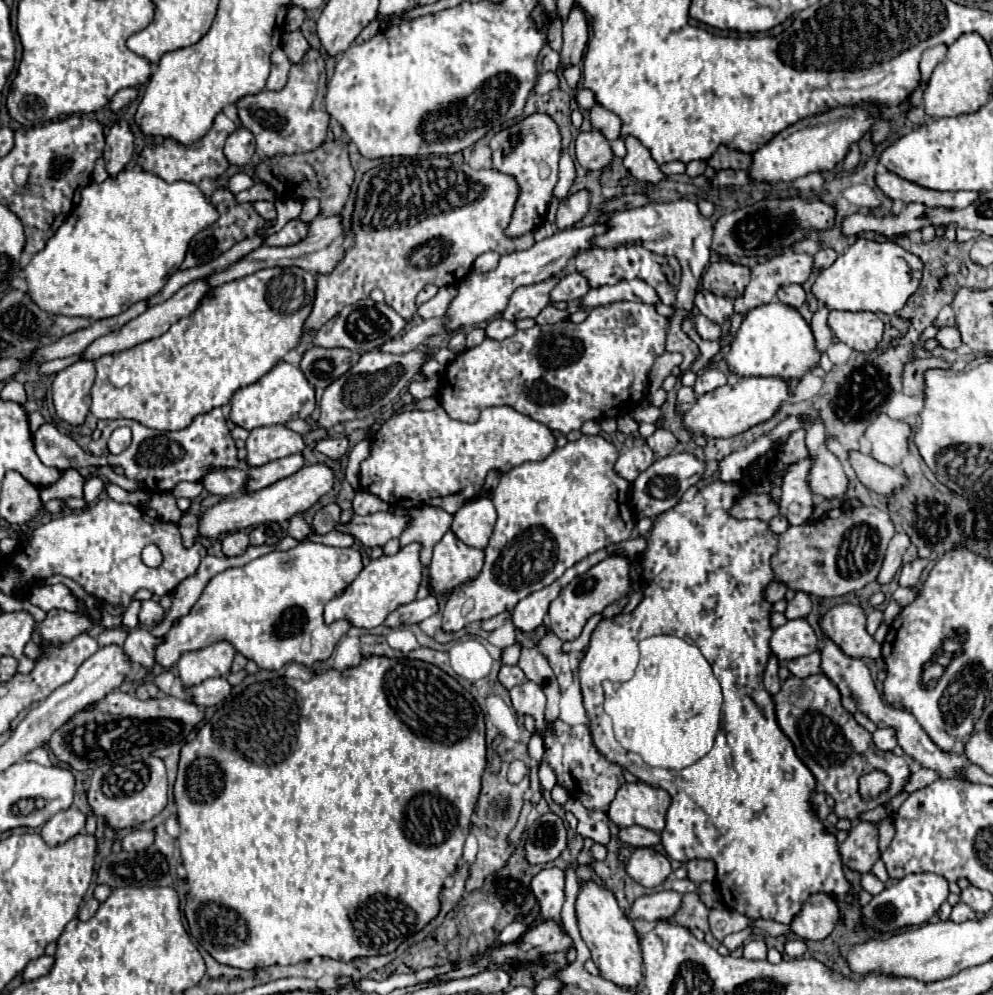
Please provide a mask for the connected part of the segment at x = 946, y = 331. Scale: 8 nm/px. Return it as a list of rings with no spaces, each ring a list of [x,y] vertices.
[[[950,326],[940,328],[938,334],[936,334],[936,340],[938,340],[938,344],[940,344],[942,348],[948,348],[948,350],[958,350],[958,348],[962,346],[958,330],[956,330],[956,328],[950,328]]]

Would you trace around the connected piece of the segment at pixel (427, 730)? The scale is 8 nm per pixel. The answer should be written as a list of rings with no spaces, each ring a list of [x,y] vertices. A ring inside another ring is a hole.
[[[370,656],[362,658],[362,662],[354,668],[348,668],[344,672],[338,670],[328,670],[324,674],[316,674],[312,680],[302,682],[294,678],[274,678],[268,682],[258,682],[250,684],[244,692],[232,696],[226,706],[218,708],[216,714],[200,728],[198,736],[184,744],[180,752],[180,766],[178,766],[178,778],[174,784],[174,800],[178,806],[178,822],[180,822],[180,836],[178,836],[178,848],[182,852],[182,864],[186,868],[186,882],[190,886],[188,898],[186,898],[186,918],[190,926],[190,934],[200,942],[200,946],[218,962],[242,970],[252,970],[252,968],[266,968],[266,966],[288,966],[288,964],[298,964],[312,960],[314,956],[328,956],[334,960],[344,960],[350,962],[354,958],[362,956],[380,956],[380,954],[390,954],[394,952],[402,942],[418,934],[424,926],[428,926],[440,912],[440,890],[444,888],[444,882],[456,872],[458,860],[462,856],[464,840],[470,834],[470,816],[474,814],[474,806],[478,802],[480,794],[480,780],[486,770],[486,726],[484,726],[484,714],[474,700],[474,696],[452,676],[448,676],[444,670],[440,670],[434,664],[422,662],[422,660],[410,660],[410,658],[384,658],[384,656]]]

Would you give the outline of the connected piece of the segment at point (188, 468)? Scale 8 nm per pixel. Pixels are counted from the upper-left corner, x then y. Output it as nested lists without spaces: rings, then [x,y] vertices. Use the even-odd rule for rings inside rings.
[[[214,408],[206,414],[196,416],[188,428],[178,430],[178,432],[152,430],[148,426],[142,426],[140,422],[124,420],[124,418],[98,420],[98,428],[102,430],[102,438],[92,440],[88,444],[88,452],[92,456],[108,456],[108,464],[112,468],[120,466],[124,470],[126,478],[138,482],[136,490],[146,490],[150,494],[160,492],[160,490],[174,490],[174,486],[184,480],[200,482],[208,472],[216,470],[216,468],[236,468],[238,466],[236,446],[230,436],[222,408]],[[120,426],[128,426],[132,430],[132,444],[122,454],[112,456],[112,454],[108,454],[106,442],[108,442],[110,434]]]

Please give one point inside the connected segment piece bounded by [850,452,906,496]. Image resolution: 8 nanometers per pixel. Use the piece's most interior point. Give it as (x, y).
(878, 477)

